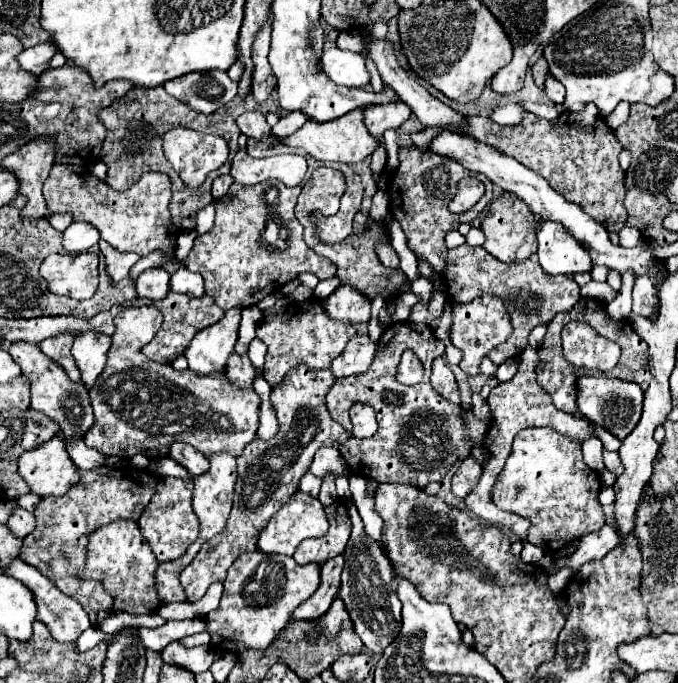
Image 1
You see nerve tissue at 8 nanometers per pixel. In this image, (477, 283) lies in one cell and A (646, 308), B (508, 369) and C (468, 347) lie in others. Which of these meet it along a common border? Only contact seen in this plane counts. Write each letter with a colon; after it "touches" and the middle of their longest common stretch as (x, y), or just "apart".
A: apart
B: touches (506, 359)
C: touches (505, 309)

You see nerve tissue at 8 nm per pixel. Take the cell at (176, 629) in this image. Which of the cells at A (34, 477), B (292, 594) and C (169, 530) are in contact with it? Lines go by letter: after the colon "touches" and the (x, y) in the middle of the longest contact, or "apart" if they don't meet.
A: apart
B: touches (204, 623)
C: apart

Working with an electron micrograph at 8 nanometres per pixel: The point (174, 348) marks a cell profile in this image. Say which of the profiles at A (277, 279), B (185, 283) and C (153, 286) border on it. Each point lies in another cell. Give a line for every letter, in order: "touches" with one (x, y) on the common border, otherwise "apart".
A: touches (214, 301)
B: touches (186, 294)
C: touches (164, 297)

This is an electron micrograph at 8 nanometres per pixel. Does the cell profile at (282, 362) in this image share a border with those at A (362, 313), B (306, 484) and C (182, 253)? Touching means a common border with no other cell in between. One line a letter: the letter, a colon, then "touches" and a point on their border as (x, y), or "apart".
A: touches (330, 317)
B: apart
C: apart

